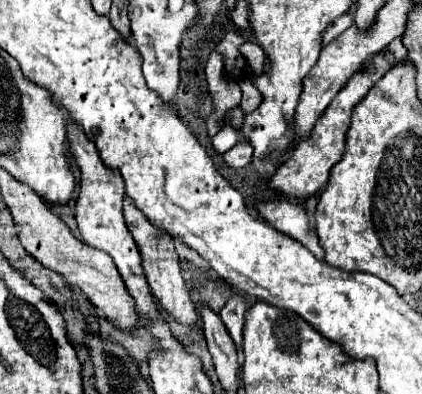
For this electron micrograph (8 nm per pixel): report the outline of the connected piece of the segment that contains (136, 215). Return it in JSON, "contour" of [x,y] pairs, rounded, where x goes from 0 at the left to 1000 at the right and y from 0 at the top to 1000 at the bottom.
{"contour":[[[294,500],[294,551],[299,551],[299,571],[327,622],[327,637],[336,647],[336,683],[341,683],[341,698],[346,698],[346,713],[351,713],[351,728],[355,728],[355,744],[370,754],[370,764],[384,774],[384,784],[408,799],[427,825],[436,830],[460,830],[474,820],[474,805],[464,794],[464,779],[460,779],[460,764],[450,754],[450,739],[441,734],[441,718],[431,708],[431,693],[427,693],[427,673],[422,673],[422,647],[412,637],[412,607],[370,581],[336,536],[322,530],[322,520],[313,515],[308,500]]]}

